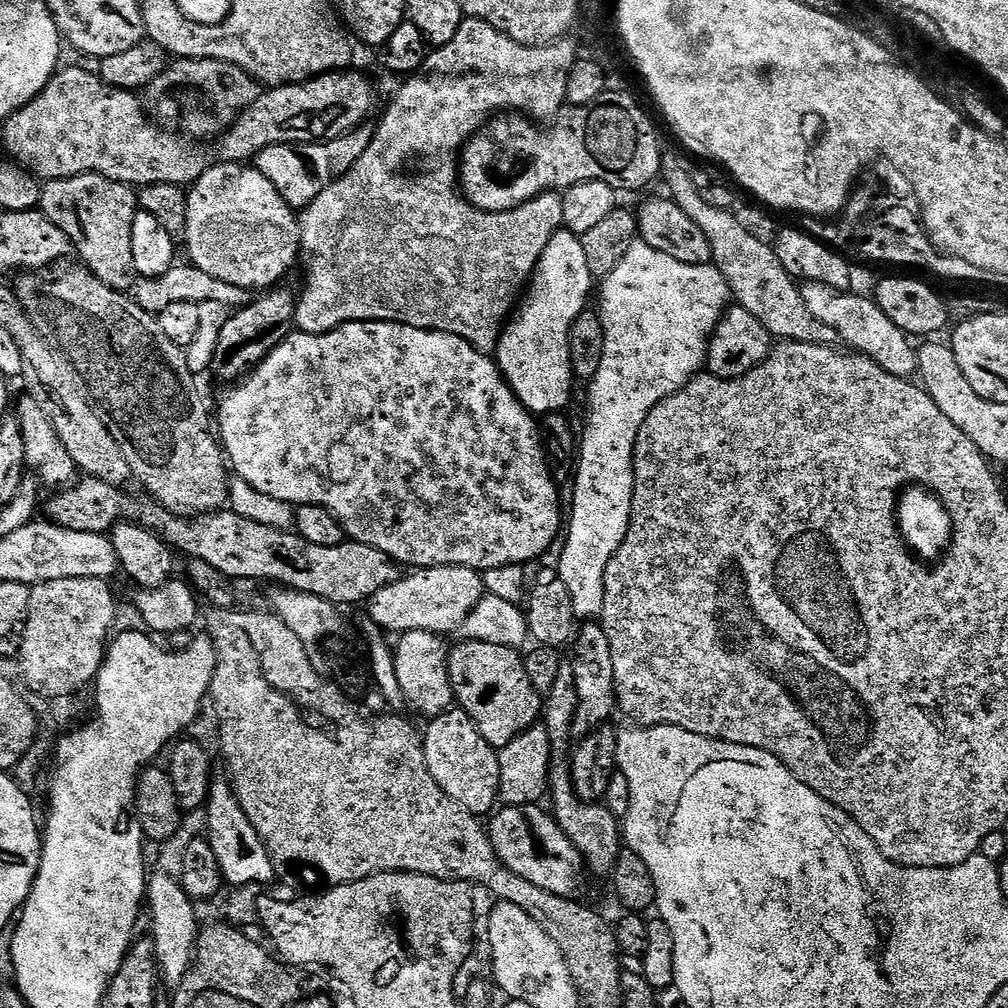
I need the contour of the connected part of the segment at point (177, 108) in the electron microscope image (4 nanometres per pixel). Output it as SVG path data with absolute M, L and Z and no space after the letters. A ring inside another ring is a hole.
M177 59L162 75L156 77L155 88L160 95L156 100L155 119L161 125L175 126L185 137L196 142L215 141L223 137L247 108L258 102L262 91L260 81L251 72L237 64L217 60ZM172 88L184 88L184 104L179 104L174 97L168 96Z

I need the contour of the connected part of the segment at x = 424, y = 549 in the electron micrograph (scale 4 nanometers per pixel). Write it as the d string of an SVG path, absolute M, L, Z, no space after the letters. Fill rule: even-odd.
M355 320L349 324L344 324L340 328L335 328L326 334L306 334L299 330L293 331L285 338L274 351L269 352L267 358L252 371L252 375L244 377L220 400L220 420L218 416L218 439L223 447L227 463L231 471L239 479L250 482L254 490L262 494L270 494L270 498L278 498L282 502L293 506L309 504L310 506L322 506L338 518L338 522L344 527L344 534L347 539L357 540L359 544L374 546L374 550L382 550L382 554L390 554L397 564L407 566L409 569L437 568L438 566L462 566L463 568L473 568L475 572L481 574L488 572L494 567L509 567L512 564L528 566L531 560L536 560L552 543L557 540L562 532L562 516L560 520L560 490L556 487L556 480L552 477L552 469L548 466L548 454L544 450L544 443L540 437L540 426L537 417L533 416L528 409L522 406L522 402L514 394L514 390L504 381L504 376L500 373L500 367L496 365L495 359L489 353L479 352L470 342L458 338L449 332L431 332L428 328L415 328L405 324L395 324L385 320Z

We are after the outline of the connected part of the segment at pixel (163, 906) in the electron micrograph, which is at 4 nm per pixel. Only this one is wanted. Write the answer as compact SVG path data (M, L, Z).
M156 874L146 884L146 908L152 911L150 938L156 947L156 962L163 983L179 986L196 958L196 941L202 931L202 924L196 921L197 905L188 897L183 883L177 877Z

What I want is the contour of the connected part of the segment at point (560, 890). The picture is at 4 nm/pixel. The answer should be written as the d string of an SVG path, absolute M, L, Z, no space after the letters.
M535 804L521 808L501 807L491 817L492 825L487 825L488 836L498 858L507 868L514 870L514 874L526 878L526 882L534 882L534 886L542 886L542 890L550 890L550 894L579 897L586 873L584 855L577 850L574 842L570 842L570 838L566 838L551 811L544 809L543 812L542 809Z

